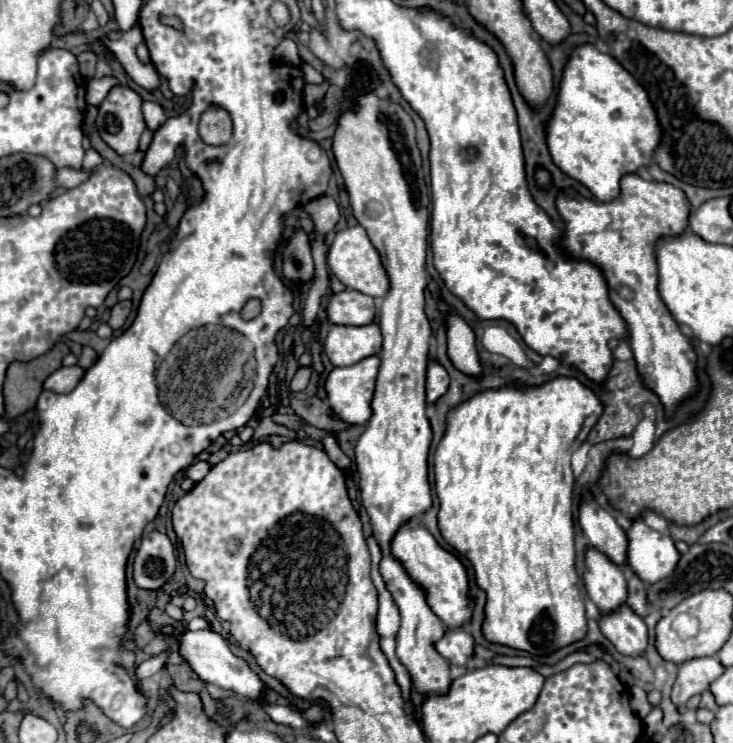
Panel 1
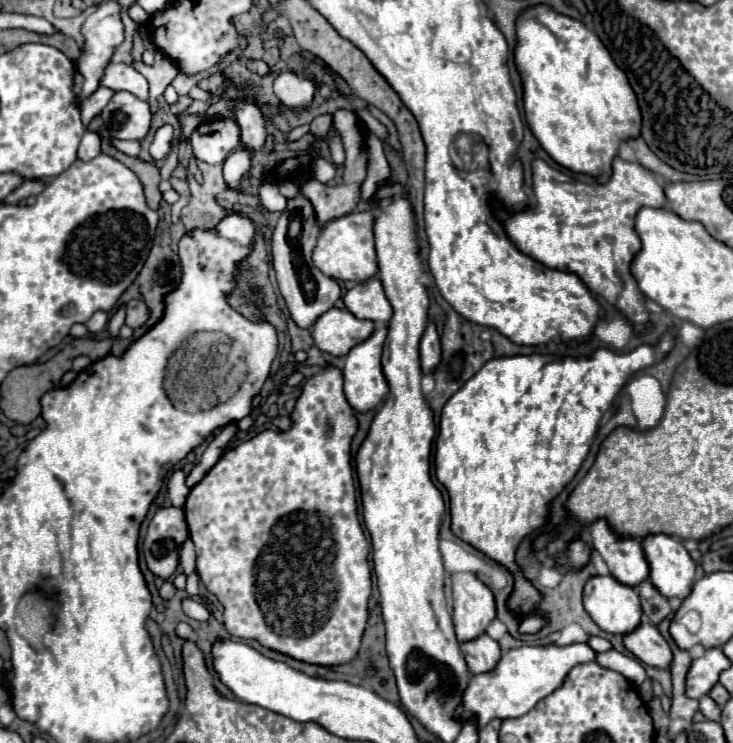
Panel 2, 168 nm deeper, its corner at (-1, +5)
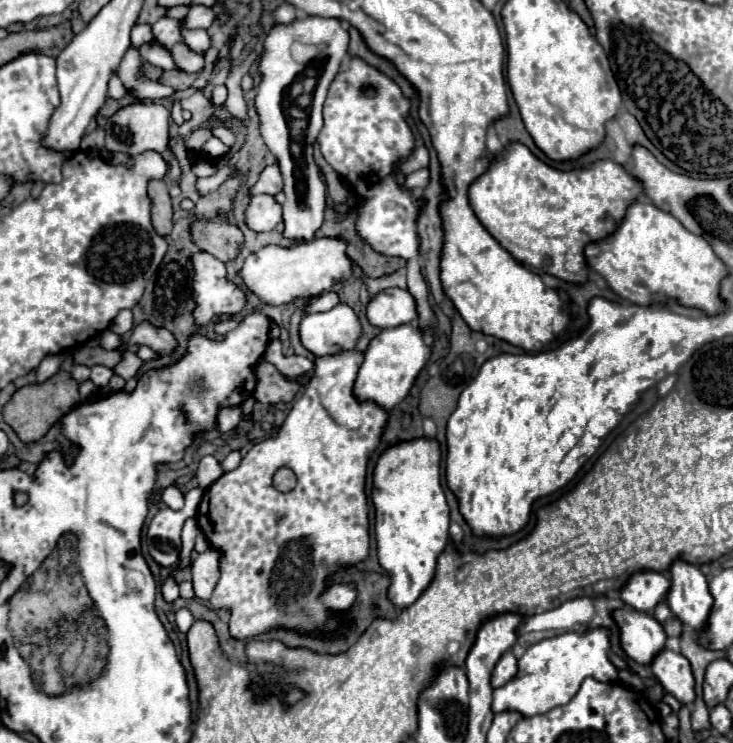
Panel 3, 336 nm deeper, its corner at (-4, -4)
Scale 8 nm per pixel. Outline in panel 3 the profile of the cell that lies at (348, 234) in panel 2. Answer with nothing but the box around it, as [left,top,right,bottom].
[241,238,353,304]

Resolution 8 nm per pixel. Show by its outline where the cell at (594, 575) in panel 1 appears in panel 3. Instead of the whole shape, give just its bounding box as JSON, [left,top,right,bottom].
[613,606,665,664]

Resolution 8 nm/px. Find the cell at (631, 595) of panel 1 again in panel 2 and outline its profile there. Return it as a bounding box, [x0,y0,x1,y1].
[638,581,672,625]

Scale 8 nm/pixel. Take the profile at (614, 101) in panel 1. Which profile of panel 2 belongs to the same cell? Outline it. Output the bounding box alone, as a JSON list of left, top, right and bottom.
[514,5,640,181]

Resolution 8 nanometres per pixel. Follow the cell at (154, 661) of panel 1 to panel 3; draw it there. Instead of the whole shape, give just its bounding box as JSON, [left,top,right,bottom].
[177,608,195,634]

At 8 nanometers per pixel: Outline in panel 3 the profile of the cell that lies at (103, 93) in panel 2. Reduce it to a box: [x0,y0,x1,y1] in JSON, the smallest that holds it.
[109,74,127,100]

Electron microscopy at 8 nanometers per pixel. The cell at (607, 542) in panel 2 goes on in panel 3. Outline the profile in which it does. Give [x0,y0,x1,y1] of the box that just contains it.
[619,570,669,610]

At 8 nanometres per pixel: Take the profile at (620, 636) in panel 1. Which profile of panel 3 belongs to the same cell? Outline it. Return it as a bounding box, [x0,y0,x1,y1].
[651,648,693,702]

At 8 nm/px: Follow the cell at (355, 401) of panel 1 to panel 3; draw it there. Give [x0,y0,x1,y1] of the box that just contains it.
[353,324,431,410]

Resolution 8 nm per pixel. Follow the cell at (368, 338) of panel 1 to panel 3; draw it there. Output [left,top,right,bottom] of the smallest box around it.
[299,304,363,358]

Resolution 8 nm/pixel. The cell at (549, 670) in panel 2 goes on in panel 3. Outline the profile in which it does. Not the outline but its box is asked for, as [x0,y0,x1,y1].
[491,628,617,718]

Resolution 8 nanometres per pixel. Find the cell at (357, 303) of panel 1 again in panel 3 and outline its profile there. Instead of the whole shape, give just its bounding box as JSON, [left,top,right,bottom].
[367,288,417,328]

